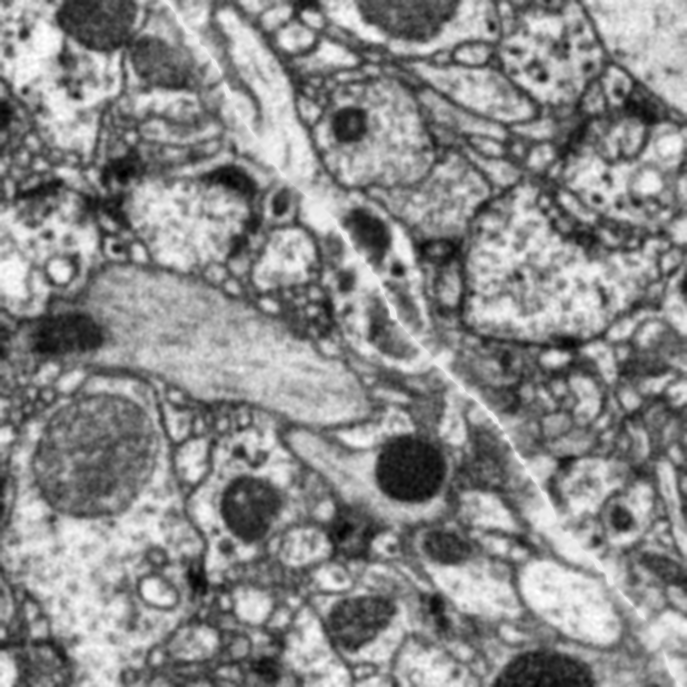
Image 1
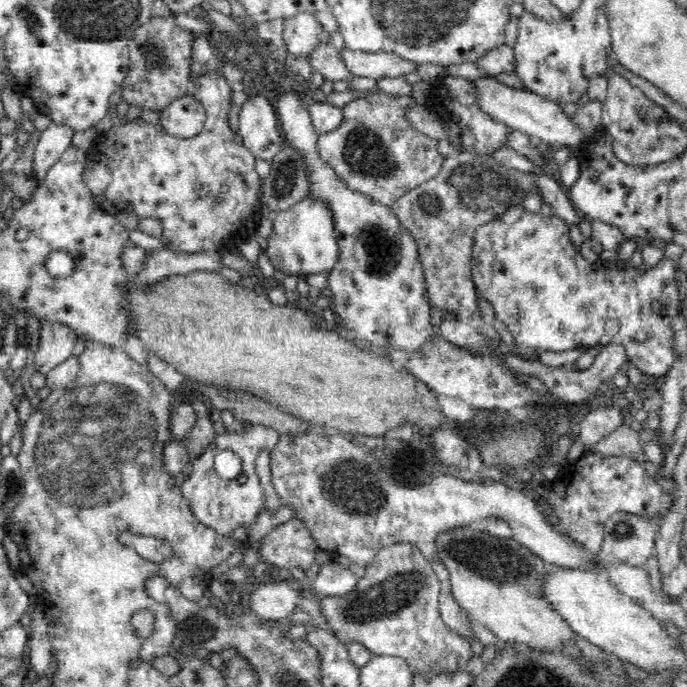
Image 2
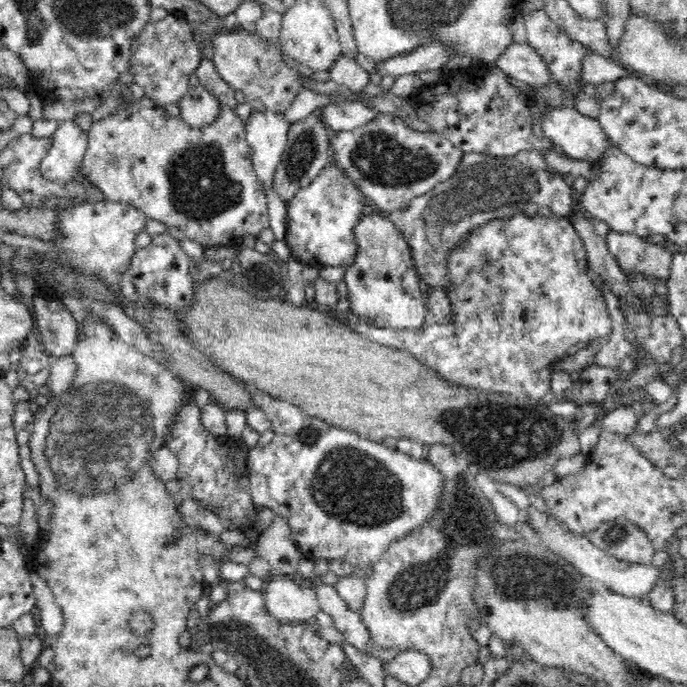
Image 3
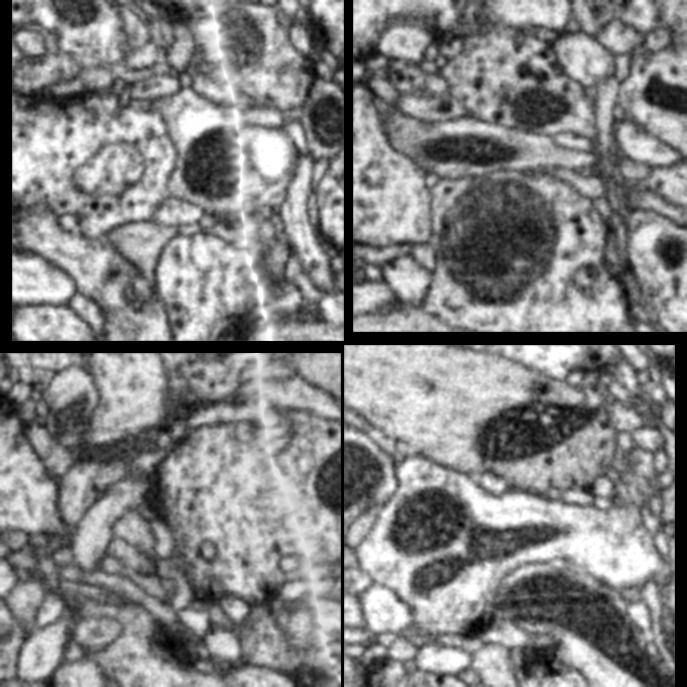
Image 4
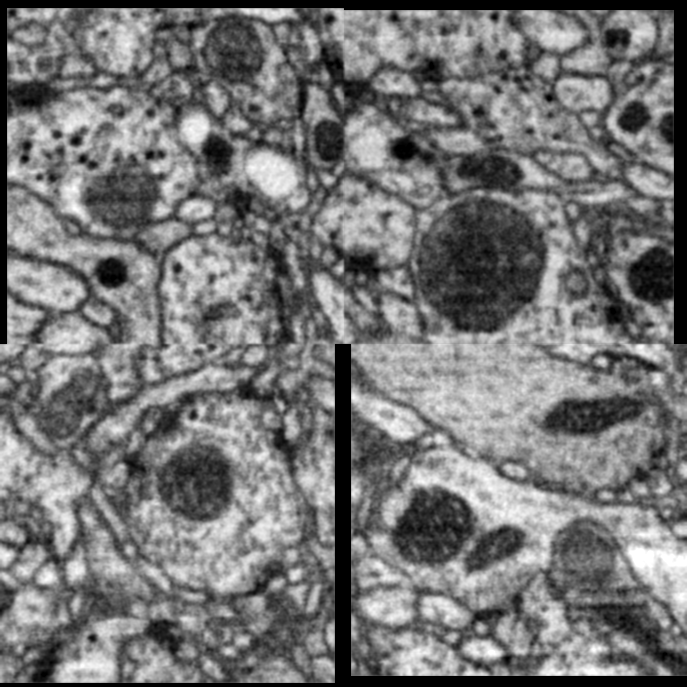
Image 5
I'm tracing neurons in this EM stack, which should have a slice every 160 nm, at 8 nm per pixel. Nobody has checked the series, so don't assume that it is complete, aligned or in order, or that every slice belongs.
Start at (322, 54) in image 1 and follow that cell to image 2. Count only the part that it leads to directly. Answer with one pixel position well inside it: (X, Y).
(381, 65)

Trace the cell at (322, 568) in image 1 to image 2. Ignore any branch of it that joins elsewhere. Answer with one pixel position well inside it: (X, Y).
(334, 579)

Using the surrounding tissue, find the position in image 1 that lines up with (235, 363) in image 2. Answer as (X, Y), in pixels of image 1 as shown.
(240, 369)

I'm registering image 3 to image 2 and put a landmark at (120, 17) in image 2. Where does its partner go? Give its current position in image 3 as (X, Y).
(120, 17)

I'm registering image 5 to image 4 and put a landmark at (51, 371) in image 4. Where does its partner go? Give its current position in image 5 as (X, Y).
(44, 352)

